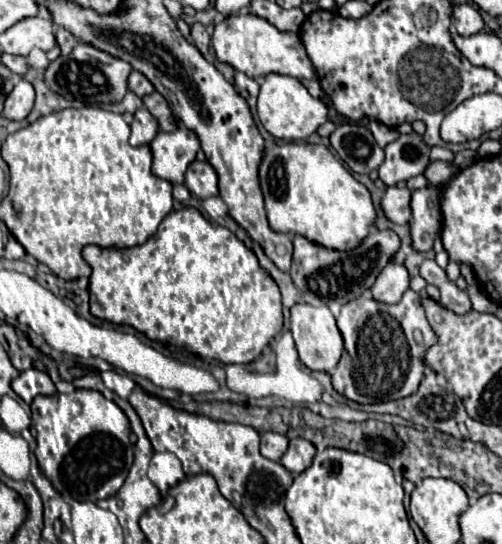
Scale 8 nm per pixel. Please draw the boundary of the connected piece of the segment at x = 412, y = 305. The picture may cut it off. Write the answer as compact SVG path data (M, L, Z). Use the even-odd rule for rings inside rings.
M408 289L400 303L384 305L372 297L346 303L338 315L346 355L342 355L332 385L356 403L394 401L416 393L424 375L424 353L436 343L436 335L426 321L422 297Z

